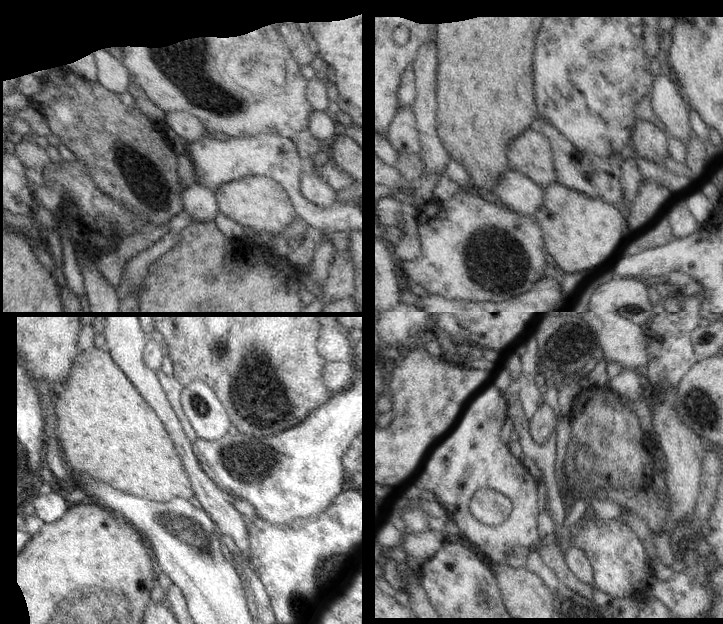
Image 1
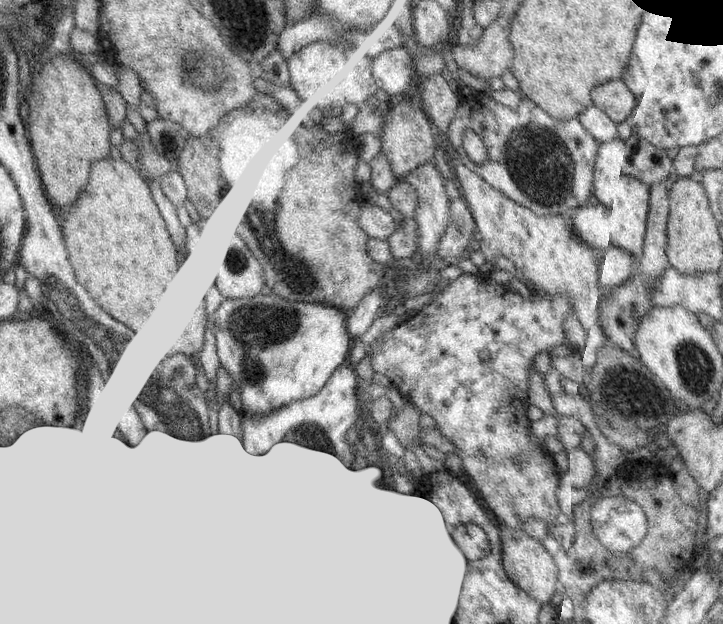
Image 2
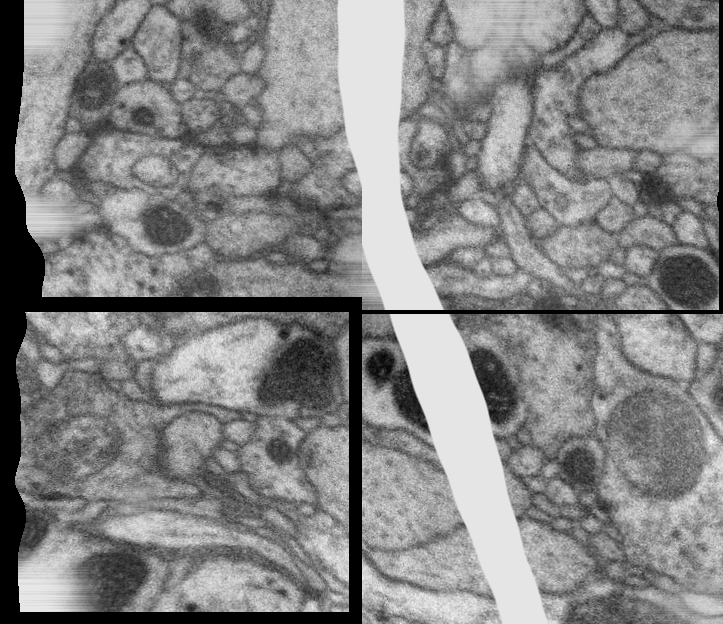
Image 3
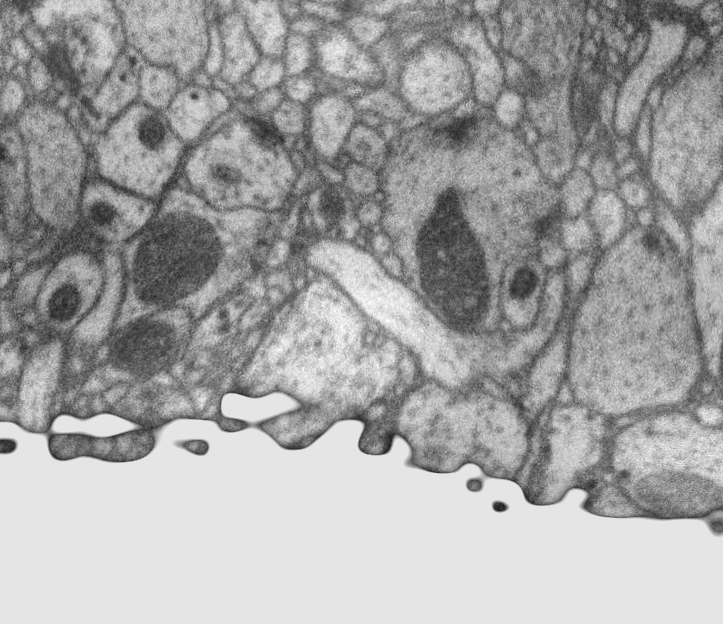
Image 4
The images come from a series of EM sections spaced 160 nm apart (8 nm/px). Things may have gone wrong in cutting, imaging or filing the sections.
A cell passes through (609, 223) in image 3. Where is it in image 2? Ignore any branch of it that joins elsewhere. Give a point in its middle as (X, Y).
(439, 100)

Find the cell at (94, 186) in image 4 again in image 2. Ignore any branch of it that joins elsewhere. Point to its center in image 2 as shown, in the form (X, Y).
(601, 228)

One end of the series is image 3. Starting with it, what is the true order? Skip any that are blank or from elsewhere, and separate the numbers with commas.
3, 2, 1, 4

